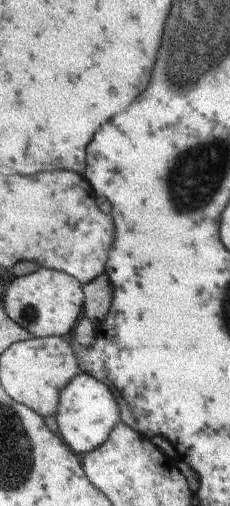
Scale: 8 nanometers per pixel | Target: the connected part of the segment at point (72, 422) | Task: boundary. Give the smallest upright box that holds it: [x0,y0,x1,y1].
[55,373,123,455]

